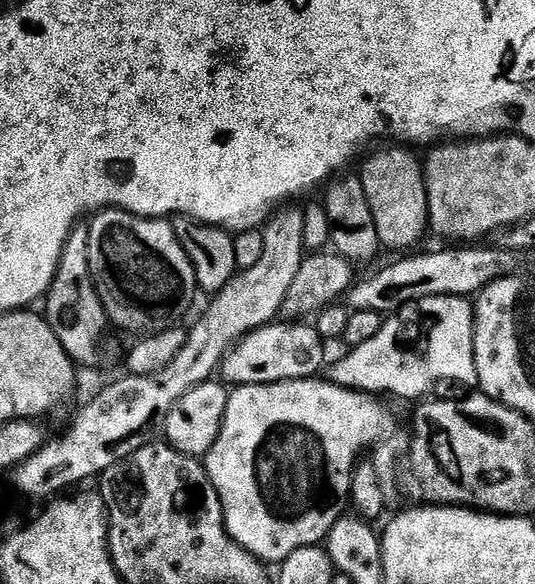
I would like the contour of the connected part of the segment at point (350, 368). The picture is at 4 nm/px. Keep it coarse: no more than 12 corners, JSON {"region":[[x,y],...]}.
{"region":[[469,298],[408,302],[328,381],[457,400],[478,389]]}

